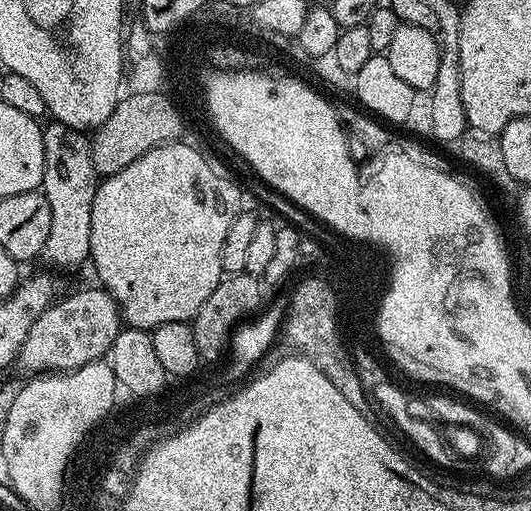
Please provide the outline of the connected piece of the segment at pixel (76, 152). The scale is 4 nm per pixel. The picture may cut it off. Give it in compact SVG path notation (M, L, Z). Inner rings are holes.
M52 120L50 124L51 126L46 126L43 129L45 167L43 168L43 184L41 186L45 199L49 199L49 239L45 239L45 247L41 257L55 269L75 269L82 261L86 262L91 256L89 231L93 227L93 199L101 177L93 167L90 136L84 130L62 125L60 121Z

